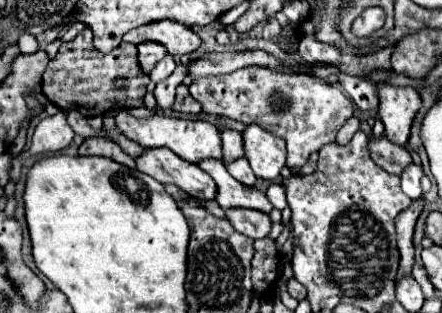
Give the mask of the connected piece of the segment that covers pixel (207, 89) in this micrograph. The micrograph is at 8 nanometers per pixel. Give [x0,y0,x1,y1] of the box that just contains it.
[190,66,354,168]

